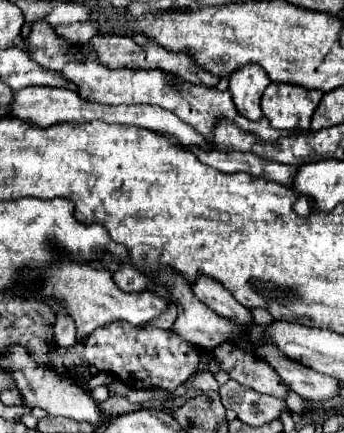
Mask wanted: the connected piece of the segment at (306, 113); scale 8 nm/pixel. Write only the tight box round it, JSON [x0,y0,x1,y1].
[261,83,321,131]

